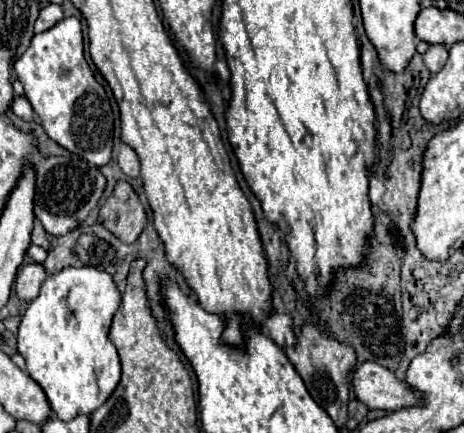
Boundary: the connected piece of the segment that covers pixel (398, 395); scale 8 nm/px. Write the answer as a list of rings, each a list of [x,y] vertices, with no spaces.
[[[363,362],[353,372],[353,392],[371,410],[397,410],[425,404],[425,392],[409,388],[403,380],[397,380],[393,372],[375,364]]]

